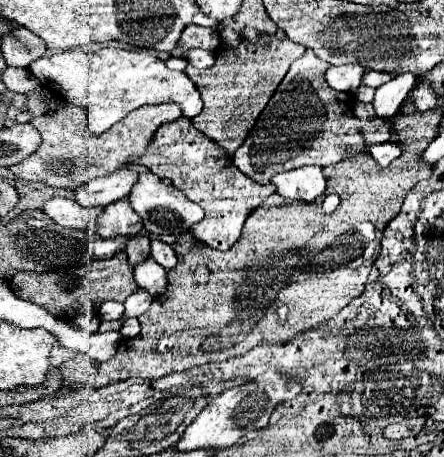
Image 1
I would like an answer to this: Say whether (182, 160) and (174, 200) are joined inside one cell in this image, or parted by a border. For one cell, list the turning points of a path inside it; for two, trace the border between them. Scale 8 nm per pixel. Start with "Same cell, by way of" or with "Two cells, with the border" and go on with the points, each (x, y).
Two cells, with the border (172, 184), (174, 184), (180, 191), (183, 191), (192, 201), (195, 201), (198, 205), (200, 205), (200, 207), (202, 207), (205, 213)

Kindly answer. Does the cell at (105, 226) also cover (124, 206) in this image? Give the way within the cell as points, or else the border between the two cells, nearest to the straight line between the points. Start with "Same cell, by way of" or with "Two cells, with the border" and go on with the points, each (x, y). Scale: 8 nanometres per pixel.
Same cell, by way of (114, 215)

